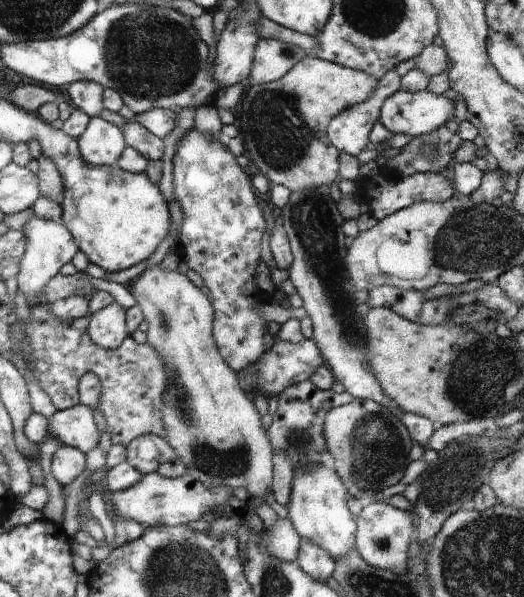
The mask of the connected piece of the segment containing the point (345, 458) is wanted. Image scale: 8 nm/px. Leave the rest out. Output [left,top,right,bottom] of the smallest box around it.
[324,399,411,503]

